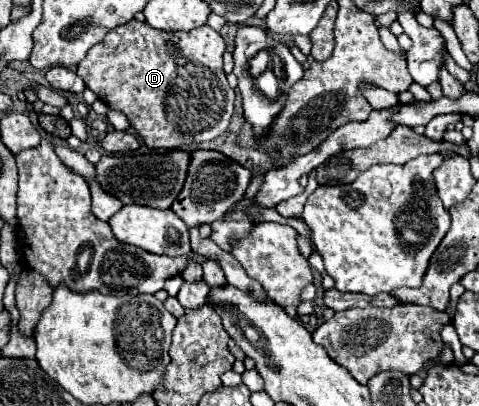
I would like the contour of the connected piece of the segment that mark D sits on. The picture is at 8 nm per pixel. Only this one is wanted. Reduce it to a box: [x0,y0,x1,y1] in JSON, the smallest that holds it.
[77,20,235,150]

